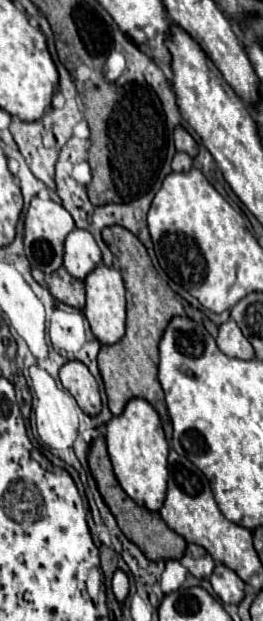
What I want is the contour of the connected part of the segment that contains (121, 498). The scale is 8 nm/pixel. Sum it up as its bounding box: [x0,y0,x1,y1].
[89,436,185,560]

